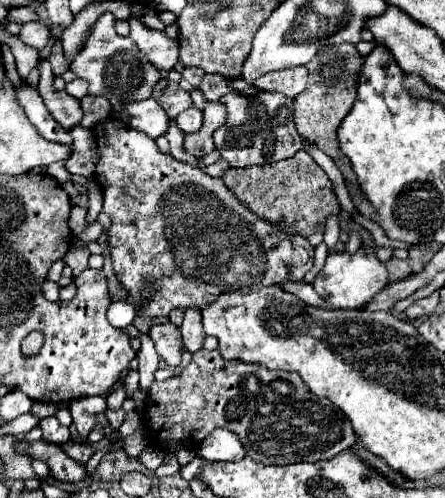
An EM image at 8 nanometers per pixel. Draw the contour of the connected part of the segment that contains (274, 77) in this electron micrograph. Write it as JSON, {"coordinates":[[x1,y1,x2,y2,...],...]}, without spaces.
{"coordinates":[[297,66,293,70,279,70,269,72,255,80,255,88,263,92,281,92,289,98,295,98,305,90,307,84,307,66]]}

